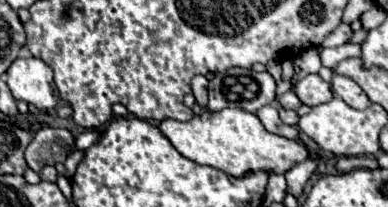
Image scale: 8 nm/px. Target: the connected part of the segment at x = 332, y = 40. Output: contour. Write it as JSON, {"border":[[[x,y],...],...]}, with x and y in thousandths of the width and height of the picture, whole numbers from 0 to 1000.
{"border":[[[876,111],[876,121],[866,130],[866,150],[856,150],[856,169],[845,169],[825,227],[871,227],[871,217],[887,217],[887,208],[902,188],[902,169],[907,169],[902,121]]]}

